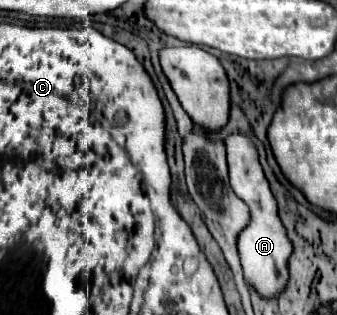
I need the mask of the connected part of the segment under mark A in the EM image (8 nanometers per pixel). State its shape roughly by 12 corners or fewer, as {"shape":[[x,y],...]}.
{"shape":[[246,136],[226,140],[230,186],[252,210],[238,236],[244,278],[276,298],[292,242]]}

